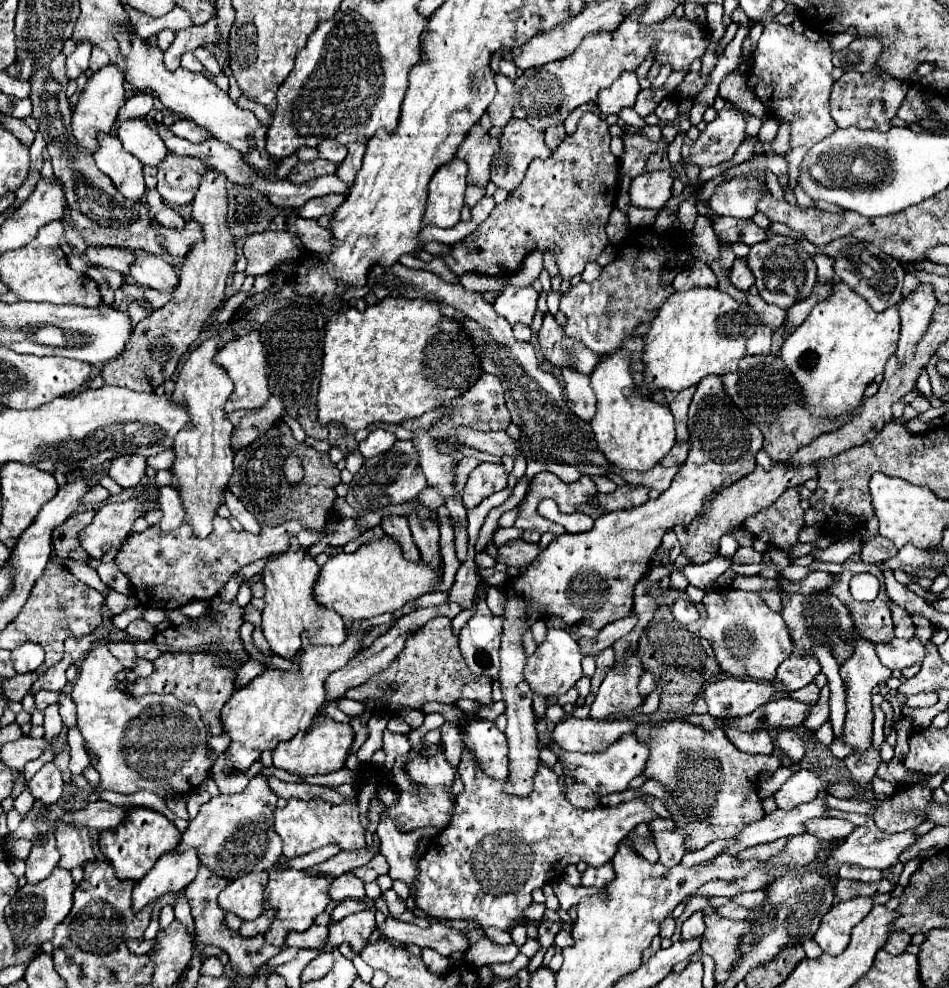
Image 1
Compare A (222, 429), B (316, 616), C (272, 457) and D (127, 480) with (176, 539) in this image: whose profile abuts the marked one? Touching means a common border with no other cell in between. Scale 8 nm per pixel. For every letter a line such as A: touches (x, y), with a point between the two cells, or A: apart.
A: touches (197, 534)
B: touches (289, 544)
C: touches (299, 522)
D: apart

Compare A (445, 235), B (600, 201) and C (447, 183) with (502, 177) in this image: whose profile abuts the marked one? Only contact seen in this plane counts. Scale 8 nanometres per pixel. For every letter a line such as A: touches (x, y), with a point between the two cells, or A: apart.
A: apart
B: touches (527, 169)
C: apart

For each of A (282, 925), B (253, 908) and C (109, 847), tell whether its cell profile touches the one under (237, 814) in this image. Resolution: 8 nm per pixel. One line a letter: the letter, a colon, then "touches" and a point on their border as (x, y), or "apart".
A: touches (274, 864)
B: touches (247, 873)
C: touches (179, 842)

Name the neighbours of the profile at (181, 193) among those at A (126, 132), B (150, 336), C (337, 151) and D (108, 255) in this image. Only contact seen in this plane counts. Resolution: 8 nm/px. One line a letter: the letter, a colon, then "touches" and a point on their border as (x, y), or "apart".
A: touches (164, 157)
B: touches (199, 185)
C: apart
D: apart

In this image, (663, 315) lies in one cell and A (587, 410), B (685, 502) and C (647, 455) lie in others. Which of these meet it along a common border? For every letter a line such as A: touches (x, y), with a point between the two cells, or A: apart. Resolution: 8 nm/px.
A: apart
B: touches (707, 375)
C: touches (644, 393)

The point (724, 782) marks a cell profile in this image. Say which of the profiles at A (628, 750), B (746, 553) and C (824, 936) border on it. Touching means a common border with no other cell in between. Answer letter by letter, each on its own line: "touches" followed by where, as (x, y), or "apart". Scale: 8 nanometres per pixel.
A: touches (646, 745)
B: apart
C: apart

